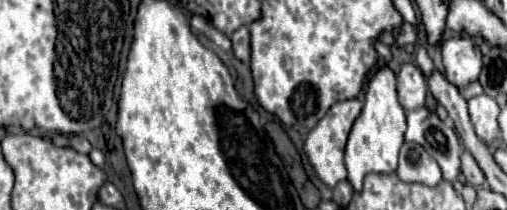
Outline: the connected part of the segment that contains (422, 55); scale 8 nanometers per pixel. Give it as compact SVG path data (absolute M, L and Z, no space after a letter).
M423 46L417 48L417 64L419 64L419 68L423 70L423 74L429 78L431 72L433 72L433 62L431 62L431 58L427 56L427 50L425 50Z

